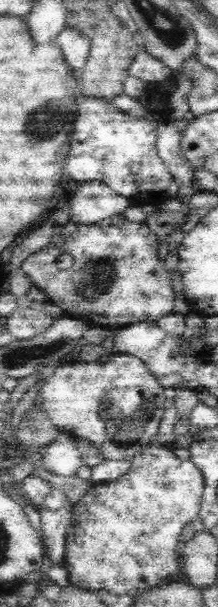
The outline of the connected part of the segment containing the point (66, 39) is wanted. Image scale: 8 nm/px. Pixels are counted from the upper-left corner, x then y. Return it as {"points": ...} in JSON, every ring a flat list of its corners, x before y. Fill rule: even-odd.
{"points":[[66,25,58,33,56,40,59,42,65,61,71,65,71,70,74,73,83,70,92,47,91,38,81,34,77,28]]}

